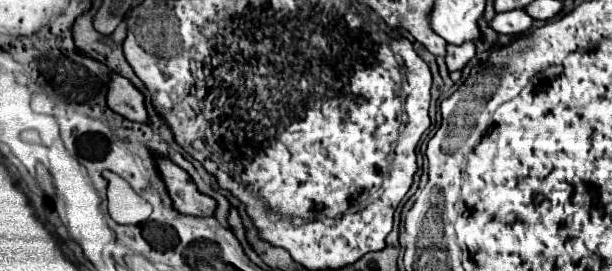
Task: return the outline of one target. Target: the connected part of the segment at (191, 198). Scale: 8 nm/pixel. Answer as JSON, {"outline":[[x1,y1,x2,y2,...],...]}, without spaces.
{"outline":[[156,157,156,169,166,185,174,209,196,217,214,215,216,201,208,195,202,195,184,169,174,165,168,157]]}

